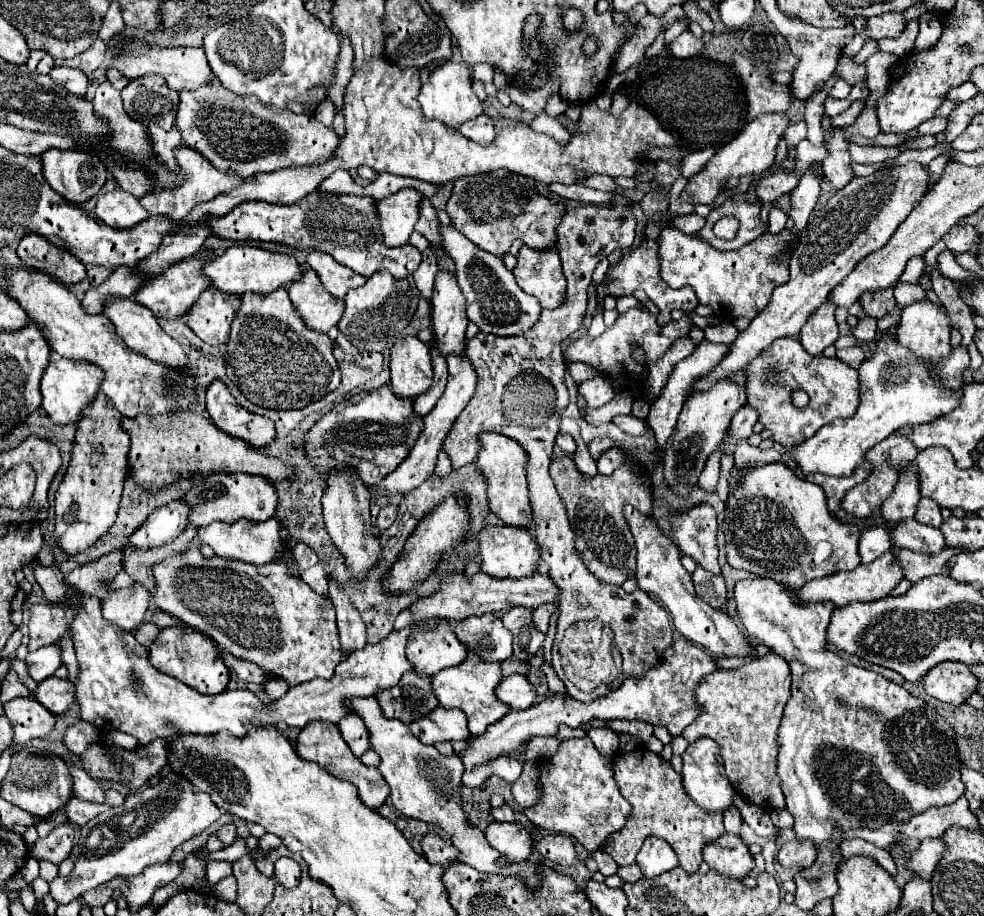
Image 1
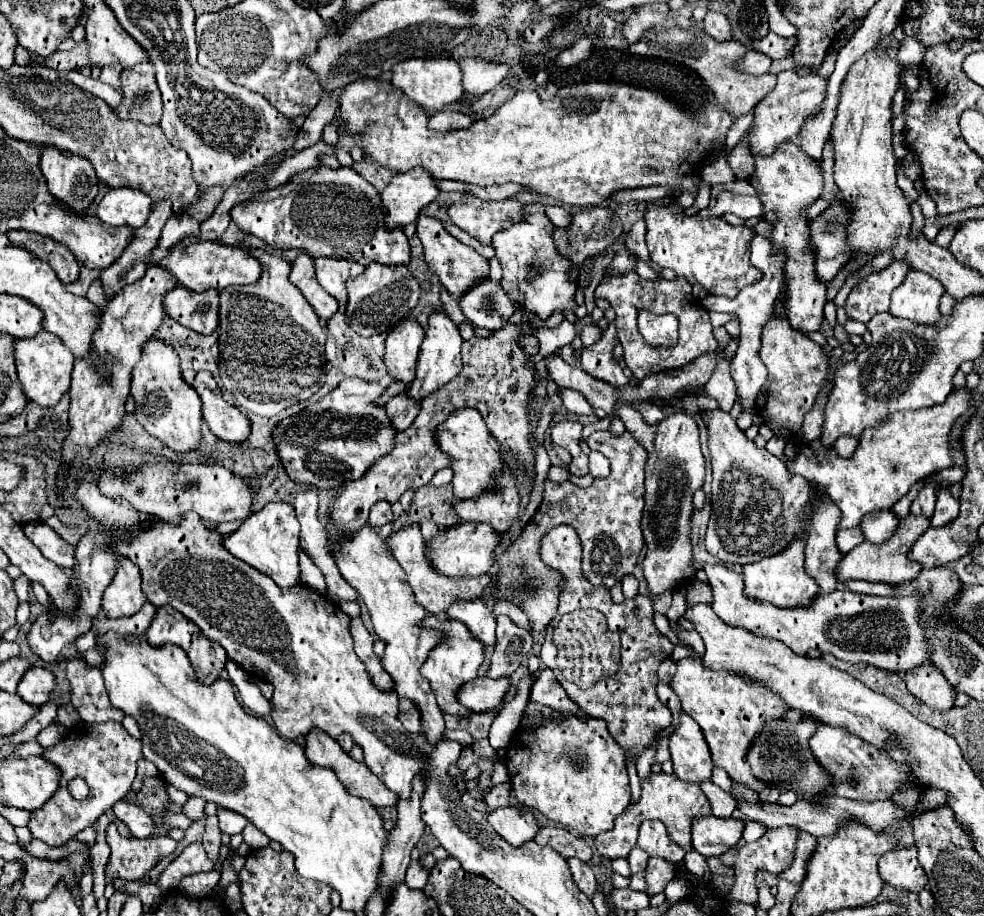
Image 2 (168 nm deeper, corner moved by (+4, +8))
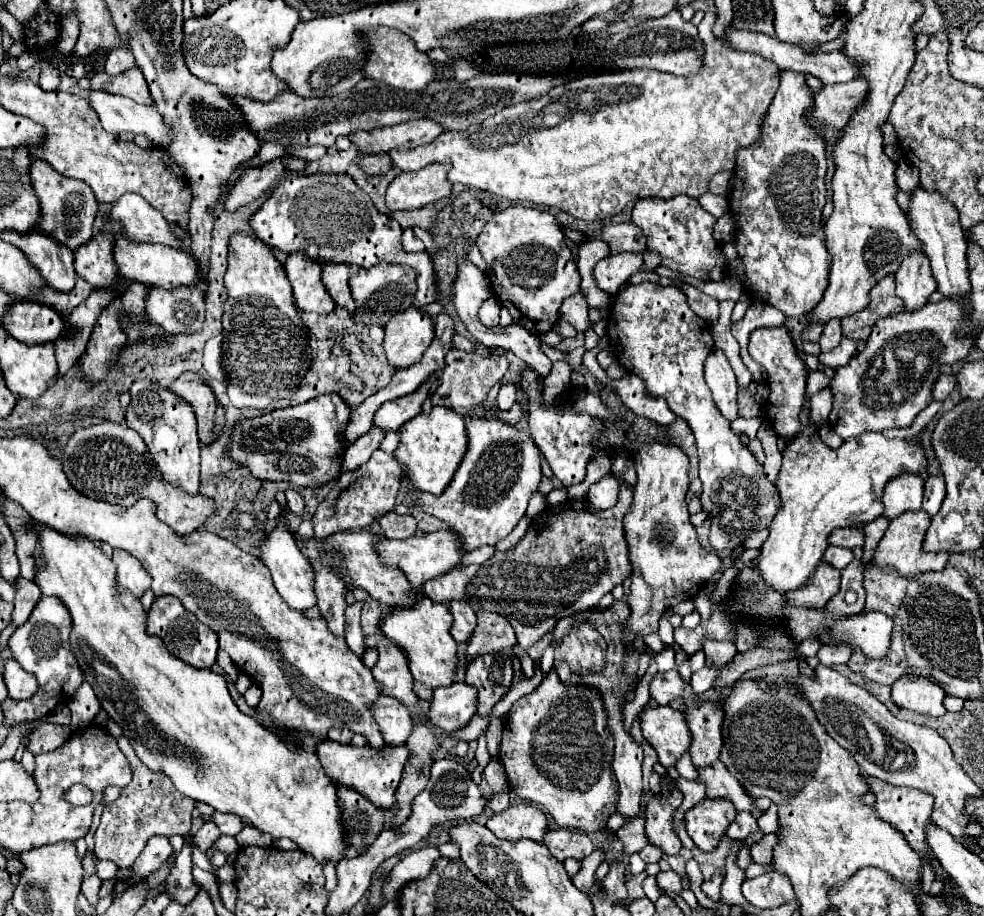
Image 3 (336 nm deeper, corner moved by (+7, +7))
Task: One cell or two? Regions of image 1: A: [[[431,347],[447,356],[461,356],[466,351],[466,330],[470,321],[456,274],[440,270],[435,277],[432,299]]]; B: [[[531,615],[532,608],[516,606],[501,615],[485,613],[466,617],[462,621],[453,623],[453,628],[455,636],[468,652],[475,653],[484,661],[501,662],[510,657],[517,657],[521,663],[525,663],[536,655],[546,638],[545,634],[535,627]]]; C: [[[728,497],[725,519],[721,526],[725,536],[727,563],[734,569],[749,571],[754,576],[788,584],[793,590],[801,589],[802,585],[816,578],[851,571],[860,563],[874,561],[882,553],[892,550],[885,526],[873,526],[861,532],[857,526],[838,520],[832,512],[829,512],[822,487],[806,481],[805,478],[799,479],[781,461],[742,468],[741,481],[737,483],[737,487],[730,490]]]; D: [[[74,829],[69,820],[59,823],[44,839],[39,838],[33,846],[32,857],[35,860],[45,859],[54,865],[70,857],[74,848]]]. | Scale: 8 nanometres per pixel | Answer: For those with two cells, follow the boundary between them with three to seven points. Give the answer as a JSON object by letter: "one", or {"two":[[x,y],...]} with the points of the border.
{"A":"one","B":{"two":[[499,615],[502,624],[512,637],[512,656]]},"C":{"two":[[861,532],[857,544],[858,556],[861,562]]},"D":"one"}

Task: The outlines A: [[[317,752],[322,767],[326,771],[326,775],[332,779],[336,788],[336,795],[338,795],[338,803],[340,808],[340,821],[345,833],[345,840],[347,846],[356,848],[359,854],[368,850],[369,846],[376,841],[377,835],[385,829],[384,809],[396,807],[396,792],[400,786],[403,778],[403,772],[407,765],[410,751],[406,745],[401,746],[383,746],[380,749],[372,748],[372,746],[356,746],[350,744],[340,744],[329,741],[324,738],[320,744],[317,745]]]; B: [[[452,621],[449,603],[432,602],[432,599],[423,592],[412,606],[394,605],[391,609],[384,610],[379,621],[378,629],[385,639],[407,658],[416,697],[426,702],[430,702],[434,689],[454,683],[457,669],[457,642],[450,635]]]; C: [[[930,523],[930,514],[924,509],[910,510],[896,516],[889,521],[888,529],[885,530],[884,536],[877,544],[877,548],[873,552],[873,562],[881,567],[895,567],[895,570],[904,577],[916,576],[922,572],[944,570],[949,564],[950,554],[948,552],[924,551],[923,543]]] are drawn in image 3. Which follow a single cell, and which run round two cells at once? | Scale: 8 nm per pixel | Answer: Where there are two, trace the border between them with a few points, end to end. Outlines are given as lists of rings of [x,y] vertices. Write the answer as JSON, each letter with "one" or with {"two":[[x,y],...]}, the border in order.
{"A":{"two":[[333,781],[338,781],[343,785],[350,785],[383,809]]},"B":"one","C":"one"}

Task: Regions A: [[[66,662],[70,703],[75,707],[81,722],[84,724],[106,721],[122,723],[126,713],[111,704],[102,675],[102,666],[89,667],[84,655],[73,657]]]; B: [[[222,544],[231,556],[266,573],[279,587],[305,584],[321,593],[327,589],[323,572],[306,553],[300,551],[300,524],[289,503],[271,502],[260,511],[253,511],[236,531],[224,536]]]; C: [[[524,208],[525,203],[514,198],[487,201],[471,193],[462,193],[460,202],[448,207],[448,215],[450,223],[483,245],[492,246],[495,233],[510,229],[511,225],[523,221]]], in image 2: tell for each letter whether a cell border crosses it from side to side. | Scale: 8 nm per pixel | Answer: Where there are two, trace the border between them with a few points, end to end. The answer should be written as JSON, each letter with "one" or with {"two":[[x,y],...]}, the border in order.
{"A":"one","B":{"two":[[299,550],[297,555],[300,583]]},"C":"one"}

